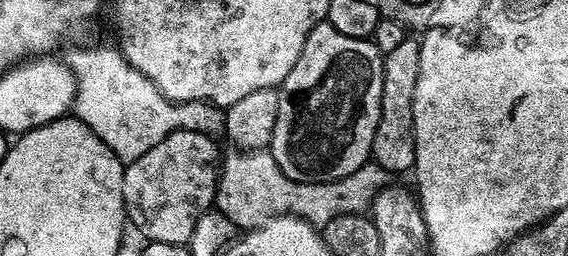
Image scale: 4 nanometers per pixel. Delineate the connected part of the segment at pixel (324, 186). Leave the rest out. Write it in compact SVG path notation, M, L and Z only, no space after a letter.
M234 151L231 154L231 157L227 161L225 158L220 165L216 209L242 231L254 229L270 217L287 215L302 217L311 225L321 227L328 224L334 217L339 217L345 213L365 214L373 203L375 195L388 183L386 170L373 163L362 165L356 171L352 171L352 175L348 175L344 179L315 182L297 181L296 179L288 179L288 175L284 175L284 171L280 171L276 159L268 151Z

